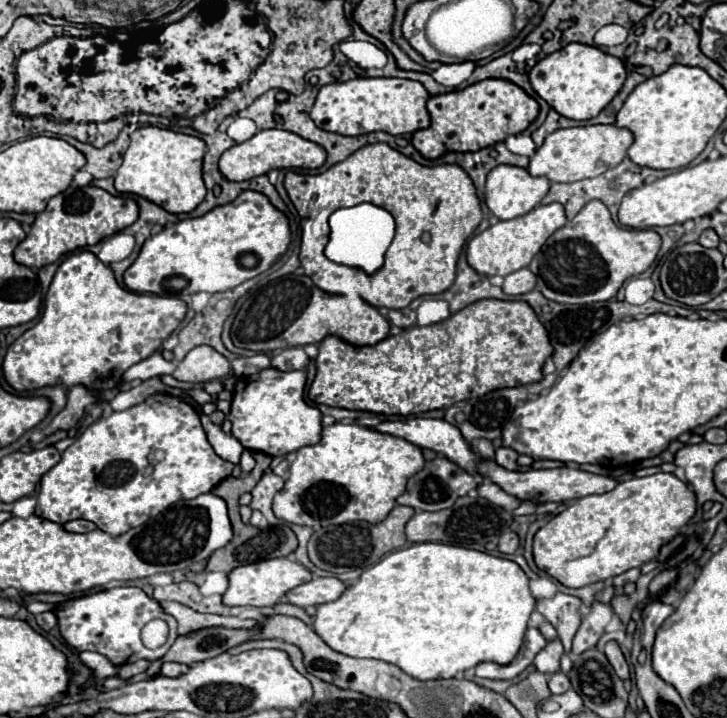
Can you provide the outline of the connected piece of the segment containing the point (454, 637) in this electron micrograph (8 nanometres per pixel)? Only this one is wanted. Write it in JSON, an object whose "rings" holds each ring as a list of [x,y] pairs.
{"rings":[[[416,543],[412,547],[392,551],[382,561],[378,561],[374,567],[366,569],[360,575],[360,579],[354,585],[346,587],[346,591],[336,601],[316,605],[316,615],[314,615],[312,627],[318,633],[318,637],[324,639],[338,653],[344,653],[344,655],[350,655],[350,657],[382,659],[386,663],[398,665],[404,673],[408,673],[408,675],[412,675],[414,679],[420,679],[420,681],[426,681],[426,679],[452,679],[452,677],[456,677],[458,671],[466,671],[466,669],[470,669],[470,667],[474,667],[474,665],[478,665],[482,661],[494,661],[494,663],[500,663],[500,665],[510,663],[514,659],[514,655],[518,653],[520,645],[522,645],[524,631],[526,631],[526,625],[528,625],[528,617],[534,611],[534,605],[536,605],[536,599],[532,597],[532,593],[528,589],[528,577],[514,561],[494,557],[494,555],[488,555],[488,553],[482,553],[482,551],[466,549],[466,547],[456,547],[456,545]]]}

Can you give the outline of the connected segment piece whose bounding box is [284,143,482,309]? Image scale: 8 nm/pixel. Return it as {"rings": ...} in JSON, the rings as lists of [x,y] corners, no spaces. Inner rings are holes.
{"rings":[[[386,143],[366,145],[366,147],[358,149],[356,153],[352,153],[348,159],[344,159],[342,163],[336,163],[318,175],[288,171],[286,179],[284,179],[284,187],[300,215],[300,227],[302,227],[300,263],[304,267],[306,275],[314,281],[316,287],[320,287],[326,293],[358,295],[376,309],[380,309],[380,307],[404,309],[422,295],[444,293],[454,283],[456,261],[458,261],[458,255],[460,255],[464,243],[470,239],[470,235],[476,231],[476,227],[482,221],[482,209],[480,209],[480,201],[476,197],[476,189],[474,189],[470,177],[458,165],[424,167],[424,165],[416,163],[414,159],[388,147]],[[364,201],[384,207],[396,219],[396,237],[394,237],[392,245],[388,247],[382,269],[376,271],[376,275],[372,275],[372,277],[368,277],[366,273],[360,273],[360,269],[348,269],[346,265],[336,265],[324,257],[324,245],[328,243],[328,233],[330,233],[328,227],[324,227],[324,221],[328,221],[330,213],[334,213],[340,207],[352,207],[356,203],[364,203]]]}

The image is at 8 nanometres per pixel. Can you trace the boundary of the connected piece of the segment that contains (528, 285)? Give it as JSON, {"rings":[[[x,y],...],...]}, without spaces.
{"rings":[[[520,269],[504,277],[502,291],[506,295],[524,295],[536,287],[536,275],[530,269]]]}

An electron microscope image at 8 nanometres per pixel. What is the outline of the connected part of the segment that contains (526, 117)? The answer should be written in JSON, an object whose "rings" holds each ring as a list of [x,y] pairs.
{"rings":[[[504,79],[478,81],[462,91],[452,91],[428,99],[428,113],[432,123],[428,129],[416,131],[412,145],[424,159],[438,159],[450,151],[474,153],[494,143],[504,141],[510,135],[522,133],[538,117],[538,103],[518,85]]]}

